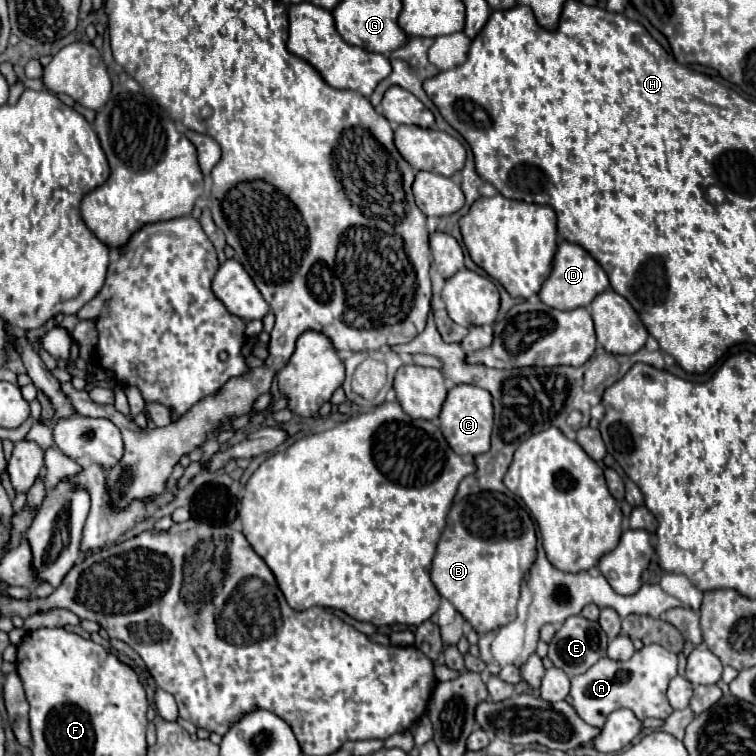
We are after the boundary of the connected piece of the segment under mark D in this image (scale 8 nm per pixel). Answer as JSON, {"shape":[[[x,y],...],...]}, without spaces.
{"shape":[[[561,242],[555,254],[555,262],[553,262],[553,272],[551,276],[545,280],[539,298],[543,300],[543,304],[557,308],[557,310],[573,310],[573,308],[581,308],[581,306],[589,306],[591,300],[595,296],[599,296],[599,292],[605,292],[609,288],[609,278],[605,274],[605,270],[595,262],[595,258],[581,248],[579,244],[573,242]]]}

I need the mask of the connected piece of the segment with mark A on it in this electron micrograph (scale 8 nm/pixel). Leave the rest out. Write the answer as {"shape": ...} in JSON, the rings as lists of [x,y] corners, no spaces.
{"shape":[[[649,644],[637,650],[627,662],[601,658],[585,674],[571,678],[571,692],[567,702],[575,708],[581,720],[601,728],[607,714],[619,708],[629,708],[639,720],[661,718],[665,720],[673,708],[667,702],[667,684],[677,676],[677,656],[659,644]]]}

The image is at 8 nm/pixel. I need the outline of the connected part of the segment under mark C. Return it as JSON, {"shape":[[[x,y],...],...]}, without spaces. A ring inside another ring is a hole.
{"shape":[[[457,384],[447,392],[447,398],[443,402],[439,420],[437,420],[445,440],[449,446],[459,454],[483,454],[489,450],[489,436],[493,428],[493,406],[491,406],[491,394],[479,386],[471,384]]]}

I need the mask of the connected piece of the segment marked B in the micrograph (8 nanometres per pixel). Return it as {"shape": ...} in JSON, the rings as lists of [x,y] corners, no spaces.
{"shape":[[[501,492],[473,494],[453,504],[449,512],[433,558],[431,580],[477,634],[487,634],[515,620],[519,590],[535,562],[535,552],[535,526],[525,508]]]}

